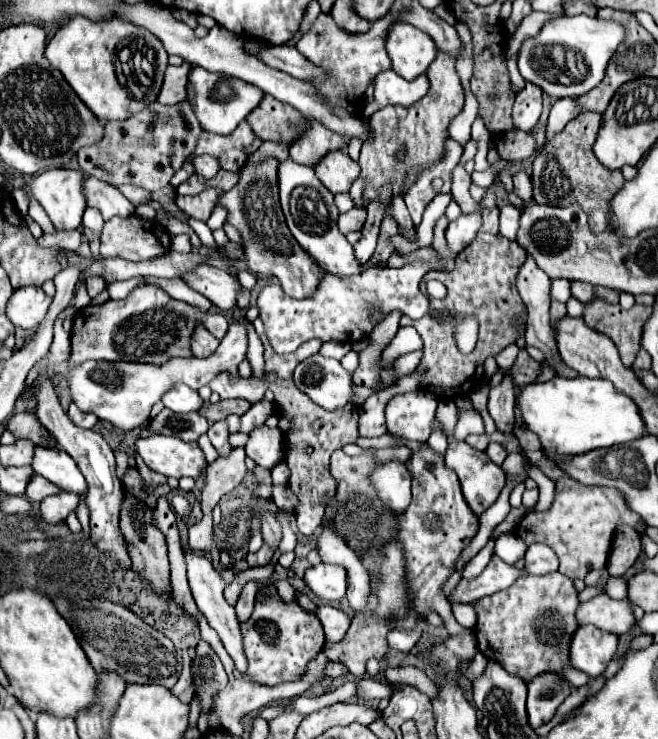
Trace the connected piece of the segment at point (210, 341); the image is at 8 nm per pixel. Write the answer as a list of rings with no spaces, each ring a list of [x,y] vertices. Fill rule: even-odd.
[[[198,327],[192,337],[192,353],[194,353],[194,357],[202,357],[202,359],[210,357],[216,351],[218,343],[220,341],[214,335],[210,335],[204,327]]]

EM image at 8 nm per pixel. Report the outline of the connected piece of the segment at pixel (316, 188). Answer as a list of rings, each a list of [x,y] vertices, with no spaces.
[[[286,159],[278,167],[278,183],[280,183],[280,203],[286,217],[286,223],[300,243],[300,247],[328,273],[334,275],[354,275],[362,271],[362,265],[354,259],[354,249],[346,241],[346,237],[338,229],[338,207],[334,203],[334,195],[318,181],[312,167],[294,163],[294,159]]]

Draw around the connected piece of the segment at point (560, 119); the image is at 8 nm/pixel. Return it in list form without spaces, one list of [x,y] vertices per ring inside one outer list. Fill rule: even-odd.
[[[566,97],[566,99],[558,99],[550,111],[550,117],[548,117],[548,125],[546,125],[546,141],[552,139],[552,135],[556,135],[558,131],[564,129],[564,125],[574,119],[578,113],[576,109],[576,101]]]

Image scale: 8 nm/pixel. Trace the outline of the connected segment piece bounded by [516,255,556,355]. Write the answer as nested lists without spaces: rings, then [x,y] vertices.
[[[528,259],[524,261],[524,265],[520,267],[518,271],[518,277],[516,277],[516,287],[518,287],[518,293],[526,305],[526,311],[528,311],[528,321],[526,321],[526,343],[528,345],[534,345],[538,349],[542,349],[546,355],[552,355],[556,353],[556,339],[552,335],[552,329],[550,329],[550,315],[548,315],[548,307],[550,307],[550,277],[534,263],[534,259]]]

